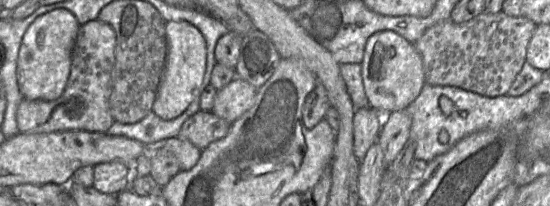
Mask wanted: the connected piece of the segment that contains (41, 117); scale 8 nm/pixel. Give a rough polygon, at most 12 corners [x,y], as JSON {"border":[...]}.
{"border":[[80,25],[64,92],[23,98],[20,133],[106,133],[116,33]]}

